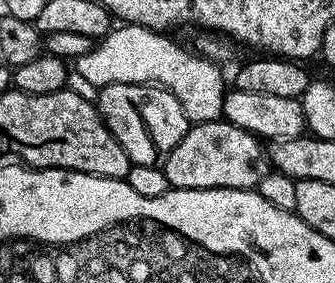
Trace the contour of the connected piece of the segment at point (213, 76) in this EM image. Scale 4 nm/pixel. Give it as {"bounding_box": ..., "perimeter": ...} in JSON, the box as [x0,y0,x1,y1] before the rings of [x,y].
{"bounding_box":[74,24,228,123],"perimeter":[[[121,24],[102,37],[88,53],[74,61],[81,79],[101,89],[108,84],[155,85],[173,93],[189,122],[210,123],[222,116],[223,97],[228,90],[217,64],[187,51],[163,32],[138,24]]]}

